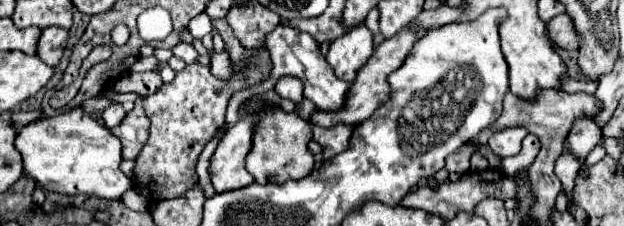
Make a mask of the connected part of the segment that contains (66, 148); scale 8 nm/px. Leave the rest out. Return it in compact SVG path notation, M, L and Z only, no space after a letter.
M80 106L66 114L42 118L24 126L16 138L16 148L24 160L24 172L50 192L68 196L88 194L118 200L132 186L132 182L120 170L120 140L112 134L100 134L100 130L106 130L106 126L84 114Z

